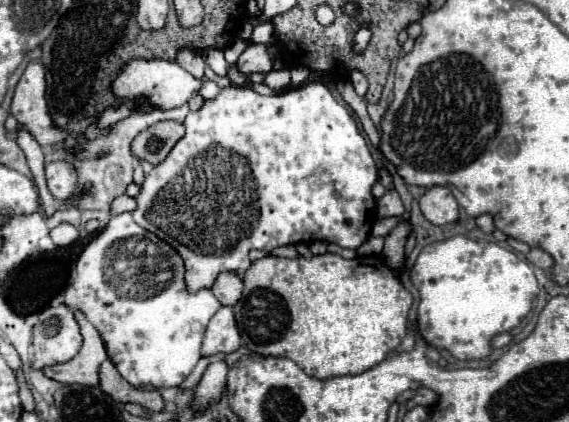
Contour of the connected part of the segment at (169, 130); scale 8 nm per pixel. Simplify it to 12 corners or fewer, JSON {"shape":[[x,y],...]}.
{"shape":[[156,122],[134,138],[140,160],[160,164],[182,138],[180,122]]}

